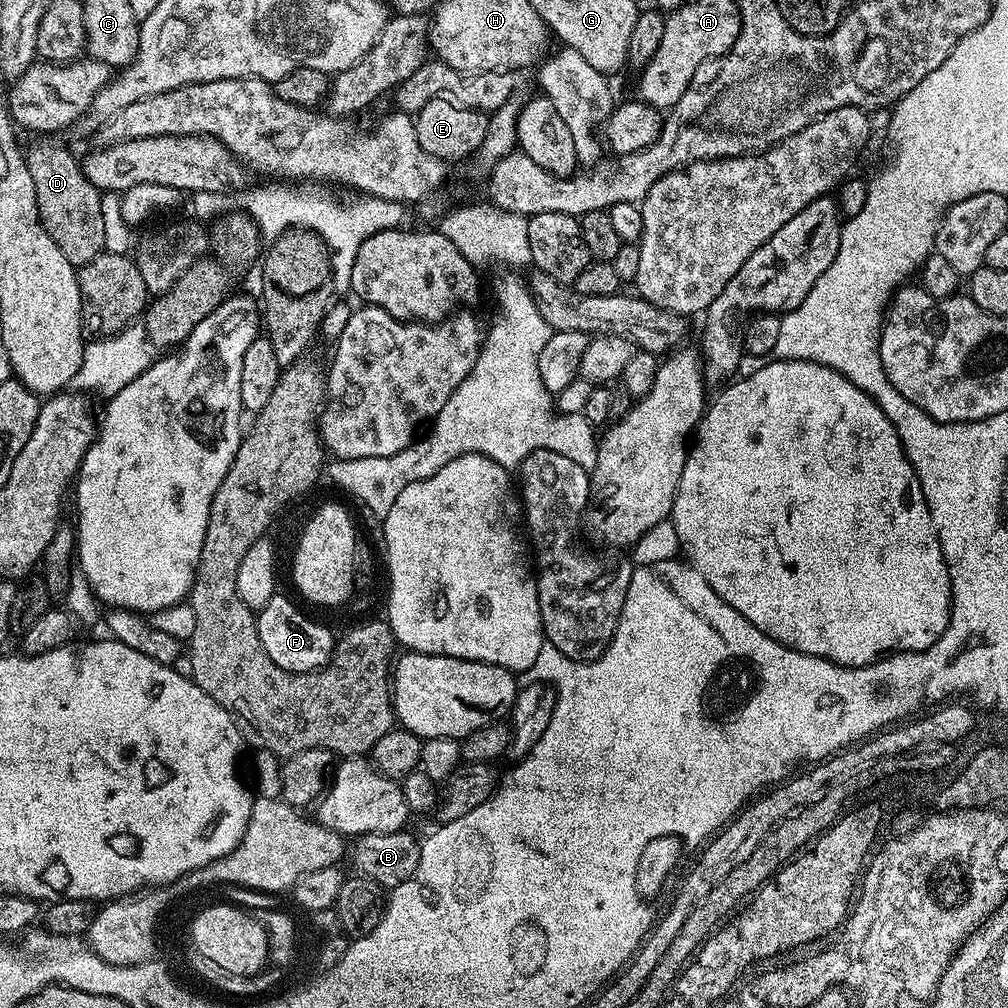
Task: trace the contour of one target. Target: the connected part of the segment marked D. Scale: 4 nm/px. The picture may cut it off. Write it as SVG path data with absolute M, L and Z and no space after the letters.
M40 138L32 149L27 149L26 159L30 178L34 178L34 198L38 198L38 214L46 234L54 238L54 243L62 254L74 266L90 262L99 252L105 251L108 240L108 228L104 225L104 208L100 205L102 193L86 178L81 161L64 144L59 144L56 138Z

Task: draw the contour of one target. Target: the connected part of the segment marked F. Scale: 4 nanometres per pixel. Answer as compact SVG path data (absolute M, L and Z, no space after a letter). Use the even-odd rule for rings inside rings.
M277 594L266 602L264 608L256 612L258 638L262 642L262 650L270 654L270 662L274 666L282 666L287 672L317 672L325 668L331 660L334 651L334 636L324 624L311 620L304 612L296 609L292 600L287 600L283 594Z

